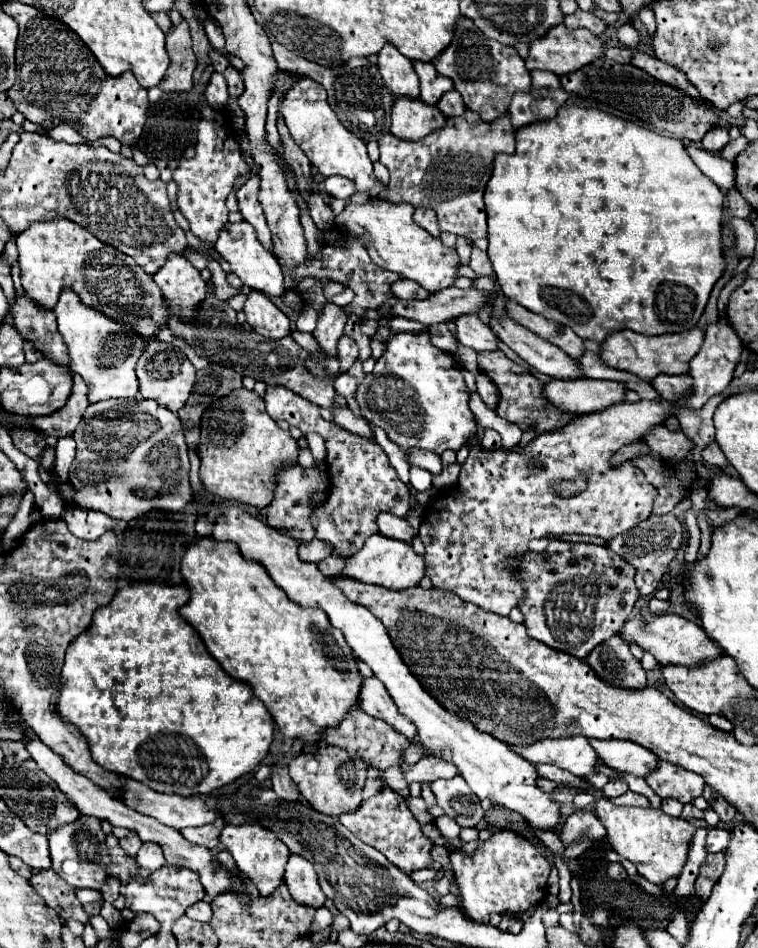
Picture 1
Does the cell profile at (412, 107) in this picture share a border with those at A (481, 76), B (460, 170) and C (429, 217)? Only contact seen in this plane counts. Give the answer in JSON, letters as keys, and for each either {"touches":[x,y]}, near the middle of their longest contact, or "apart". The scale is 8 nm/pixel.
{"A":"apart","B":{"touches":[421,138]},"C":"apart"}

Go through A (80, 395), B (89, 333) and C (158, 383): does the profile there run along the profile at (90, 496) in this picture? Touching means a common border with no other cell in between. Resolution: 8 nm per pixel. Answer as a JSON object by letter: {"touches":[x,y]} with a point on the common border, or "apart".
{"A":{"touches":[81,420]},"B":{"touches":[115,397]},"C":{"touches":[159,404]}}

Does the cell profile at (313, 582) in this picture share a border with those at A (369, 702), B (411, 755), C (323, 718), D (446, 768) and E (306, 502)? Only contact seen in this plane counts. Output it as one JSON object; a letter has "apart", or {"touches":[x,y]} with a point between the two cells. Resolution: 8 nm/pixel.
{"A":{"touches":[397,706]},"B":{"touches":[422,746]},"C":{"touches":[286,593]},"D":{"touches":[445,760]},"E":{"touches":[282,531]}}

